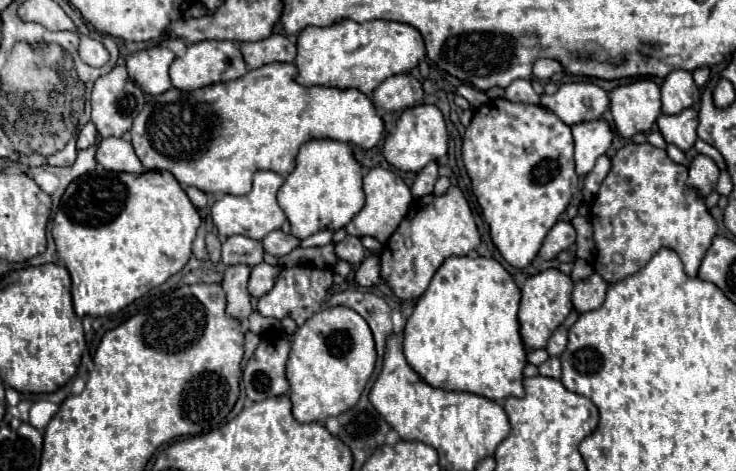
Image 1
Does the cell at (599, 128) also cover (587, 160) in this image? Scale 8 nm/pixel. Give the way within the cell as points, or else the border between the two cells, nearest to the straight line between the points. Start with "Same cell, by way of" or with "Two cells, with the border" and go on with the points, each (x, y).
Same cell, by way of (593, 140), (588, 149)

